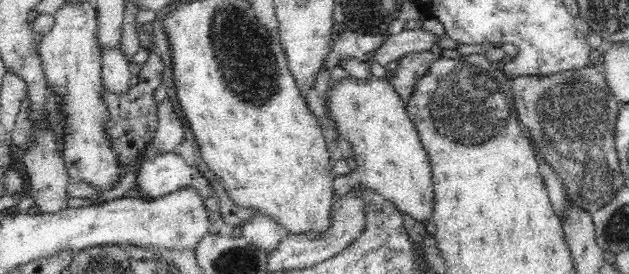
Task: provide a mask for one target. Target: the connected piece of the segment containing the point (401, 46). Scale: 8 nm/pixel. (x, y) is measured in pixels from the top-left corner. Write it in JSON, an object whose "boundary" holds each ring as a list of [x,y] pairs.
{"boundary":[[[422,28],[404,29],[396,35],[388,36],[367,63],[379,63],[385,66],[390,61],[399,60],[407,53],[430,51],[436,43],[440,43],[440,36],[434,33]]]}

